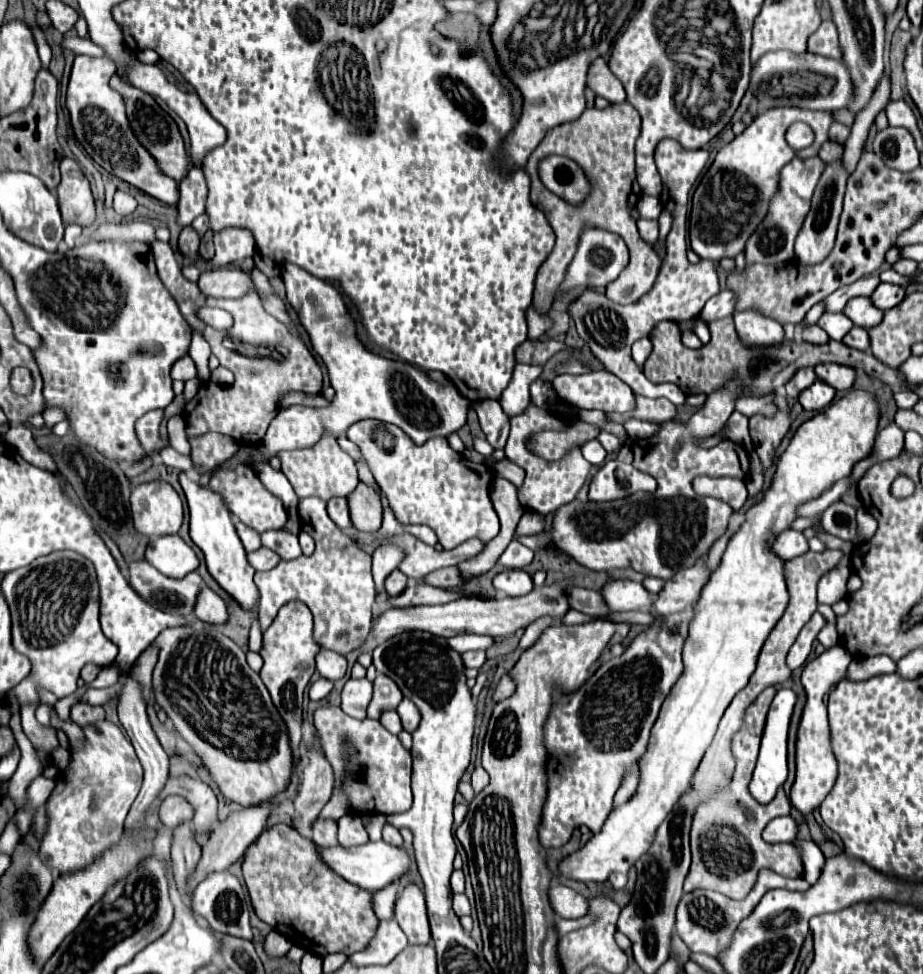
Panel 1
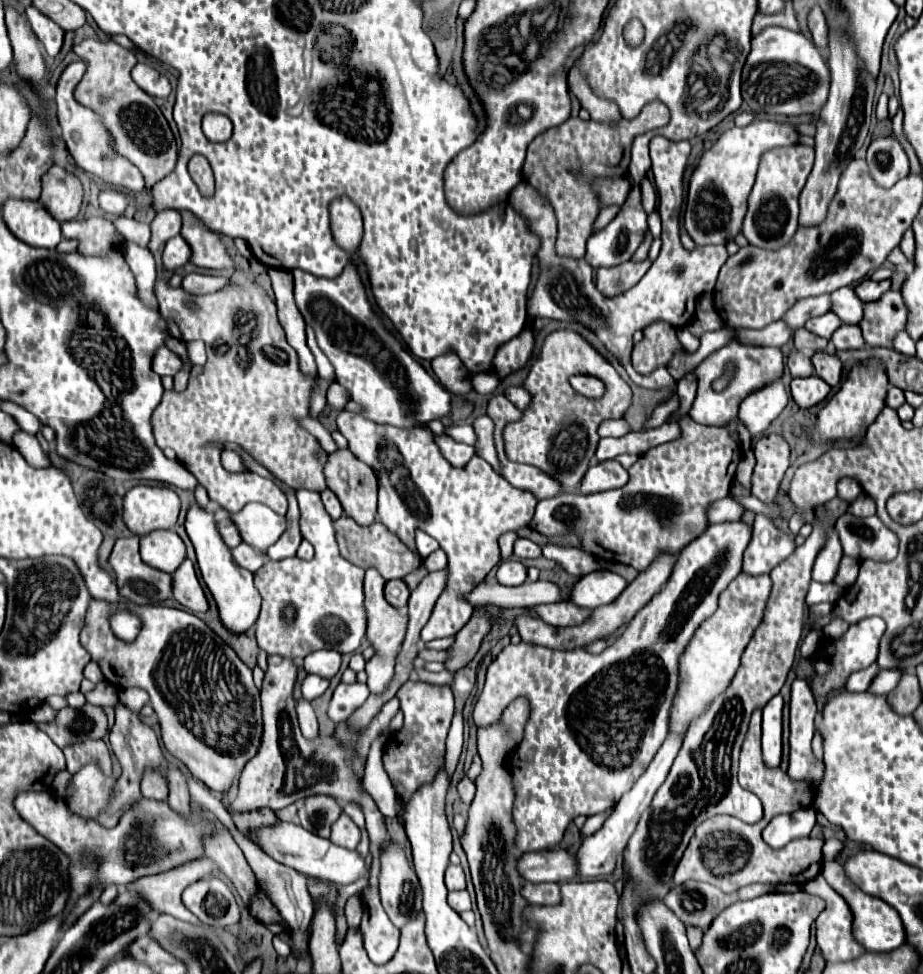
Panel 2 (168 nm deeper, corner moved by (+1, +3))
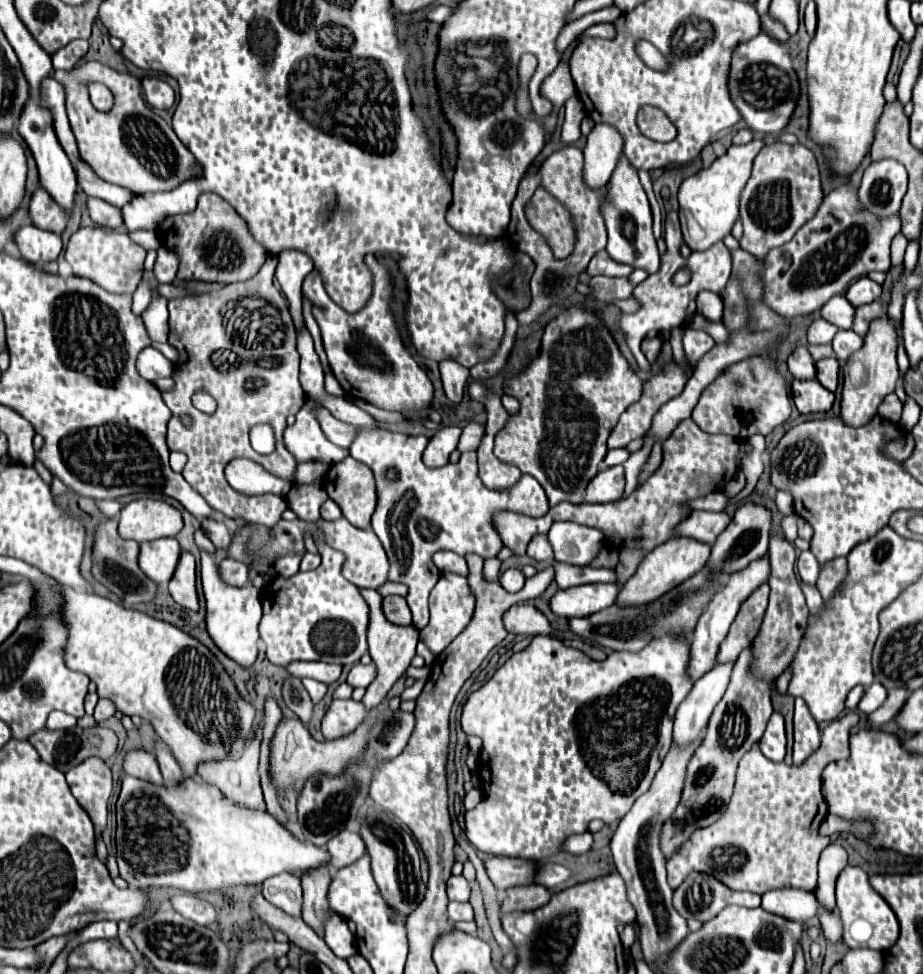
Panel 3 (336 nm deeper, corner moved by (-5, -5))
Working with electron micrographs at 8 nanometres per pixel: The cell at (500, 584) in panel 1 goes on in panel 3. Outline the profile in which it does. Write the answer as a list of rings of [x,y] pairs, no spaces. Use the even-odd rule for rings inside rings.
[[[507,569],[507,571],[501,575],[499,583],[501,583],[507,591],[517,593],[517,591],[523,589],[523,585],[525,585],[525,575],[521,573],[521,569]]]

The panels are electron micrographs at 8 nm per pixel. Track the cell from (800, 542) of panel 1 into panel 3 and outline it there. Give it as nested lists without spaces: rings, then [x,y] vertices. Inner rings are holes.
[[[761,557],[761,559],[755,559],[751,561],[743,571],[737,571],[735,575],[731,575],[729,583],[711,599],[711,603],[707,605],[707,609],[703,611],[703,615],[699,617],[697,625],[695,625],[695,631],[693,631],[693,649],[691,649],[691,673],[695,675],[695,679],[699,679],[701,675],[705,675],[707,671],[713,669],[713,663],[715,663],[715,655],[717,655],[717,649],[719,649],[719,643],[725,639],[727,631],[729,631],[729,625],[733,623],[741,603],[763,583],[767,583],[771,575],[771,563],[769,563],[769,557]]]

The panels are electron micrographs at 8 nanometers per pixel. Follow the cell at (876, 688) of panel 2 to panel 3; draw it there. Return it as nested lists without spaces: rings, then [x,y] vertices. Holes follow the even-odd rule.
[[[873,681],[873,685],[865,691],[863,699],[859,701],[859,709],[869,715],[869,713],[877,711],[885,703],[885,699],[887,699],[887,689],[881,687],[877,681]]]

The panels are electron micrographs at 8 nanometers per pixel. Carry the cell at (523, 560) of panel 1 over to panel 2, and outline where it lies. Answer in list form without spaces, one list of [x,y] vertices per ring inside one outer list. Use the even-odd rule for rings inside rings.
[[[517,539],[515,543],[515,555],[517,557],[541,557],[541,547],[529,539]]]

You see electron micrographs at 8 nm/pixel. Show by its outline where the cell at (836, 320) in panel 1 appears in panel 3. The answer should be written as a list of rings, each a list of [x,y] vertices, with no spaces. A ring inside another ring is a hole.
[[[819,319],[819,323],[811,323],[807,337],[811,345],[819,345],[819,343],[831,343],[831,339],[835,337],[835,333],[839,331],[839,327],[835,327],[833,323]]]

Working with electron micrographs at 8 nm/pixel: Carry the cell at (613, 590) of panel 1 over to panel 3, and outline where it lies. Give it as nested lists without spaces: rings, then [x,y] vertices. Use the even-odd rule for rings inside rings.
[[[593,583],[559,589],[551,599],[551,609],[559,617],[589,617],[617,601],[619,585]]]

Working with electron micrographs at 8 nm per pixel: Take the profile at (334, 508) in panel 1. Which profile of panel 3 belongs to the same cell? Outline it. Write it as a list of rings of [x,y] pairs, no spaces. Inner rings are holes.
[[[327,499],[323,505],[321,505],[321,517],[325,521],[335,521],[335,519],[341,519],[341,509],[339,505],[333,501],[333,499]]]

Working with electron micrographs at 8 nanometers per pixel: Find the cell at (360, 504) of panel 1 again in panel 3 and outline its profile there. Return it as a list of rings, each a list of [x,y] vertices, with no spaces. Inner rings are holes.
[[[353,457],[335,463],[325,475],[327,495],[341,507],[343,517],[355,527],[369,529],[371,515],[377,505],[373,471]]]

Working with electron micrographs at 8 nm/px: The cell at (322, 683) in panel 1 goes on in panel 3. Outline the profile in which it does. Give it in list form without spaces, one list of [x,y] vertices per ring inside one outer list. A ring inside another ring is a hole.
[[[303,679],[303,685],[305,685],[307,693],[311,695],[311,701],[313,701],[313,703],[319,703],[319,701],[325,697],[325,693],[327,693],[327,685],[321,683],[321,681],[315,681],[315,679]]]

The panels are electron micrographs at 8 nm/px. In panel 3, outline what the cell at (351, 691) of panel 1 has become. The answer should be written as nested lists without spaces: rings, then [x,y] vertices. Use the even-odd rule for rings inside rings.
[[[335,699],[327,709],[321,731],[325,739],[335,739],[351,733],[367,715],[367,709],[361,701],[355,699]]]

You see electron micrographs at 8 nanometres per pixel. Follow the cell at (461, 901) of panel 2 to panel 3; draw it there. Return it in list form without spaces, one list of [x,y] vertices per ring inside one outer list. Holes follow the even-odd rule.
[[[449,903],[449,919],[457,921],[473,921],[473,907],[471,903]]]

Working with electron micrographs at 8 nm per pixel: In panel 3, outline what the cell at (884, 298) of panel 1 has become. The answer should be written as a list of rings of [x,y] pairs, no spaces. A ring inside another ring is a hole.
[[[863,277],[859,281],[855,281],[849,289],[847,289],[847,295],[849,303],[853,307],[861,307],[861,305],[867,305],[867,303],[873,303],[881,297],[881,285],[871,281],[869,277]]]

